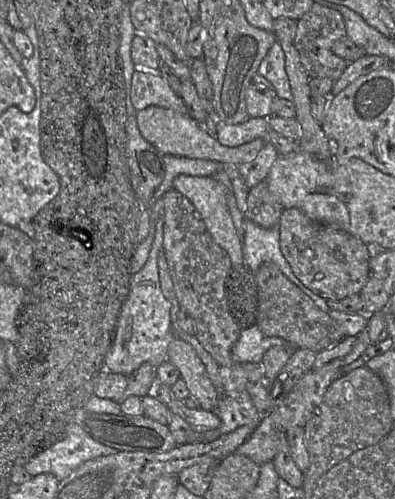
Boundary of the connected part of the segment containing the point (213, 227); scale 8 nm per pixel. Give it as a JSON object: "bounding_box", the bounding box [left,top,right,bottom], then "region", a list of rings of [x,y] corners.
{"bounding_box":[172,174,243,265],"region":[[[179,174],[173,179],[172,188],[191,201],[214,241],[229,255],[232,265],[241,265],[243,261],[242,244],[227,204],[227,187],[213,176]]]}

